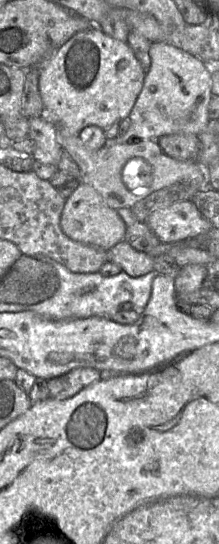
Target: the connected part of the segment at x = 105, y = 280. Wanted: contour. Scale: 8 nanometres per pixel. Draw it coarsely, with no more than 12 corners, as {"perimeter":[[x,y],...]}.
{"perimeter":[[49,257],[52,297],[27,310],[52,320],[111,320],[123,303],[142,311],[152,271],[75,273]]}

